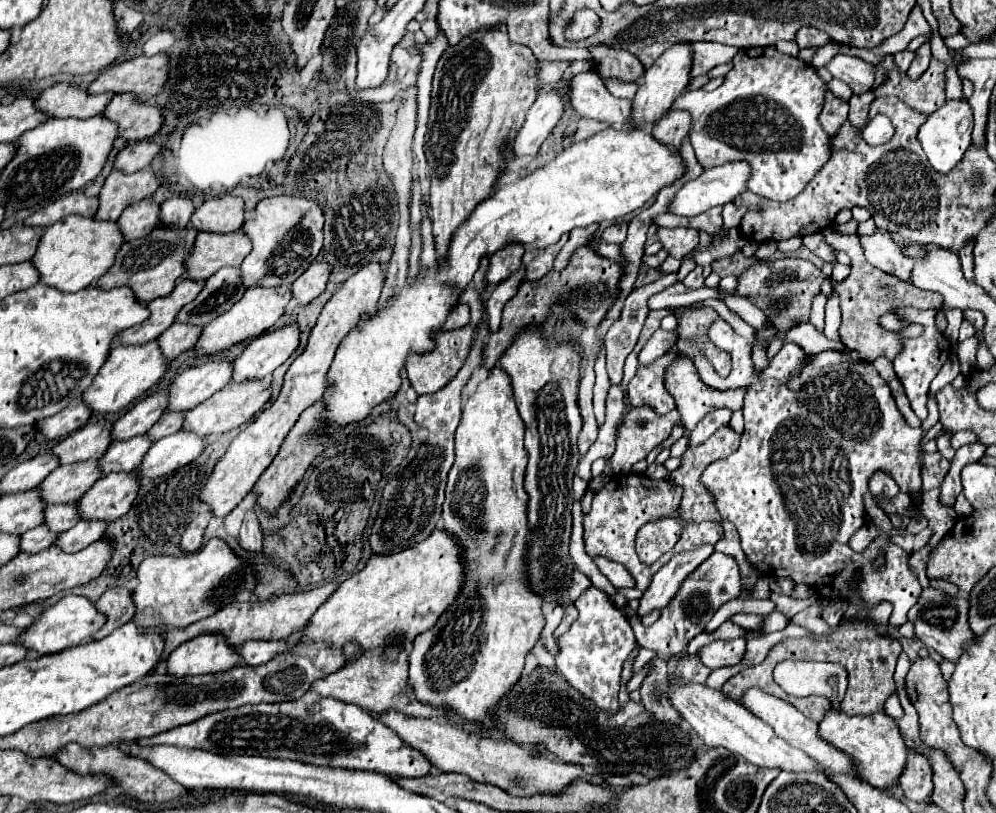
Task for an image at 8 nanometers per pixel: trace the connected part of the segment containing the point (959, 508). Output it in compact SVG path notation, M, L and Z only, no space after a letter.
M959 493L959 495L957 495L955 511L957 511L957 515L959 515L959 517L969 517L969 515L973 513L973 507L971 507L971 503L965 499L965 495L963 495L963 493Z

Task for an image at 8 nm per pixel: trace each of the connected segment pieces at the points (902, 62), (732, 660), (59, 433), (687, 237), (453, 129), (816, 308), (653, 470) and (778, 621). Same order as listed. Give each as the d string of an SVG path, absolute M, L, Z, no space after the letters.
M909 49L895 53L895 55L893 55L893 61L895 61L897 71L899 71L899 73L905 73L905 71L909 69L909 65L911 65L913 57L915 57L915 53L913 53L913 51L909 51Z
M741 639L717 641L717 643L711 643L711 645L705 645L699 649L699 657L709 669L739 665L743 661L745 653L747 653L747 645Z
M81 401L75 407L67 407L63 411L59 411L55 417L45 419L41 433L47 439L59 439L65 437L81 427L85 427L89 423L89 417L93 415L93 411L89 409L89 405L85 401Z
M659 229L657 231L663 249L669 251L671 257L683 259L689 251L693 251L699 245L699 231L697 229Z
M507 27L477 31L465 37L459 45L447 47L437 63L431 91L431 111L427 127L427 171L431 173L431 219L435 233L437 255L447 255L451 235L455 229L473 213L473 209L485 201L497 181L499 169L505 161L501 147L511 139L523 125L529 107L537 97L535 77L535 55L529 47L509 43Z
M820 291L814 298L812 302L812 310L810 314L809 321L815 325L819 331L824 329L824 317L825 317L825 305L827 302L827 297Z
M652 463L648 466L645 475L654 480L668 479L670 472L664 467L663 464Z
M773 610L770 614L765 616L762 624L762 630L765 633L783 630L789 625L789 620L782 613Z

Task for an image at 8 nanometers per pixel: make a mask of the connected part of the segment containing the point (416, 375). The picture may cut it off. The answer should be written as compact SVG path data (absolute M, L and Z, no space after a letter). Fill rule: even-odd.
M471 325L467 327L461 327L461 329L455 329L455 331L441 331L437 337L435 337L435 351L433 353L425 353L425 355L417 355L417 353L411 353L411 357L407 359L407 377L413 385L413 389L419 393L419 395L425 395L425 393L435 393L439 389L443 389L453 377L455 373L463 367L463 361L467 359L467 353L471 351L471 341L475 337L475 329Z

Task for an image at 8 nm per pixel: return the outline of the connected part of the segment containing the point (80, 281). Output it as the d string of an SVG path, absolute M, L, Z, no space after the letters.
M69 215L55 225L47 227L39 241L39 249L33 255L33 265L39 269L41 283L59 291L75 293L93 285L115 261L115 253L125 243L117 221L99 221L83 215Z

